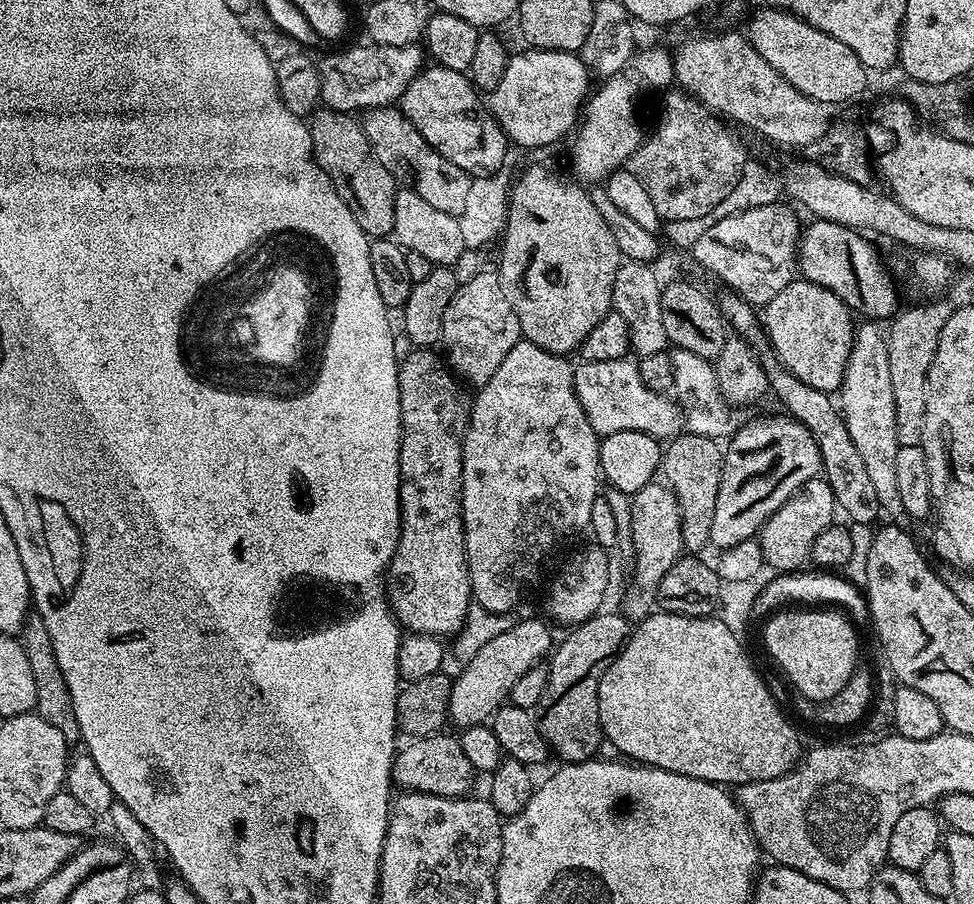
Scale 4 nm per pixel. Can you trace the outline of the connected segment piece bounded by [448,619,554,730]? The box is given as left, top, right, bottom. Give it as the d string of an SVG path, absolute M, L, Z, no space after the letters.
M517 619L512 628L487 642L478 654L474 654L474 658L467 660L461 667L464 669L461 670L460 677L457 675L452 681L448 707L449 721L453 725L456 723L457 729L488 724L496 711L504 707L511 697L514 682L518 682L518 678L526 674L526 670L537 667L553 651L553 625L547 619L544 620Z

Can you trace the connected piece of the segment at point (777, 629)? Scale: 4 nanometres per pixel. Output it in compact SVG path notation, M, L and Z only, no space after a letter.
M780 610L769 615L764 624L764 648L784 671L784 676L811 702L829 700L846 686L846 678L854 674L857 629L840 610Z

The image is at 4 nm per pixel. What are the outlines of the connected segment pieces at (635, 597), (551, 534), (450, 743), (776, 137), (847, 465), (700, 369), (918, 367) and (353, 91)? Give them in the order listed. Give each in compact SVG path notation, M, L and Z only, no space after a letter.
M653 482L642 490L638 490L636 495L631 497L633 510L633 554L635 559L631 561L632 567L632 585L624 592L623 615L627 616L629 621L639 622L651 616L656 603L656 588L662 578L666 578L666 570L674 566L674 562L679 560L682 555L684 543L682 542L682 530L680 529L680 511L676 502L676 496L671 488L660 482Z
M521 338L513 349L502 360L498 370L488 382L481 385L472 400L472 413L468 419L468 429L464 435L462 450L462 522L464 523L464 545L468 559L468 573L472 587L472 599L488 612L511 613L512 607L524 596L524 587L536 576L540 563L556 548L559 540L575 534L579 528L588 528L590 510L594 510L594 502L602 492L600 475L600 441L594 426L590 426L590 418L586 418L586 410L582 410L580 399L576 397L576 387L572 377L573 365L568 365L565 357L542 350L542 346L534 346L530 341Z
M455 735L421 736L401 747L392 763L392 783L397 789L410 792L425 792L435 796L455 796L464 798L472 788L472 779L478 776L470 766L470 758L462 751L459 739Z
M708 32L705 36L688 36L674 51L672 71L675 83L705 108L711 108L733 125L753 128L758 135L776 144L803 149L830 127L829 109L794 90L794 86L790 86L790 82L786 82L786 78L782 78L782 74L758 54L758 50L754 50L747 35Z
M768 354L763 357L762 363L765 371L768 372L768 386L771 395L780 399L780 404L785 413L791 416L810 434L816 443L816 449L820 451L820 466L822 469L822 479L828 483L830 490L836 499L837 509L841 513L845 512L849 516L851 523L864 523L875 525L876 519L881 519L882 509L878 502L878 493L866 471L866 465L862 463L862 457L858 454L858 449L854 442L850 442L850 434L846 430L844 417L840 415L833 397L822 390L814 390L814 386L806 386L794 374L790 374L784 365L776 359L775 355Z
M672 348L669 356L674 368L672 394L680 407L685 431L715 440L731 439L732 435L745 423L746 418L742 416L743 411L739 407L730 405L722 395L717 382L715 365L701 355L681 348Z
M932 298L918 308L905 307L891 317L886 328L888 361L890 362L890 386L894 390L896 407L896 433L901 445L919 445L922 422L926 413L927 374L938 349L942 326L953 312L954 304L944 298Z
M369 43L367 47L336 52L319 61L320 99L327 107L336 112L351 113L356 110L352 108L371 110L395 105L406 86L414 82L426 64L426 52L420 44L382 46Z

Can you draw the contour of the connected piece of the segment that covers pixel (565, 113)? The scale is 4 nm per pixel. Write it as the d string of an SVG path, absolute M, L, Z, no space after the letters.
M527 50L509 55L506 74L494 86L494 90L487 97L486 104L492 116L500 124L500 129L513 145L520 148L544 148L555 140L560 140L568 131L571 133L577 127L578 117L586 104L589 95L588 76L590 68L577 53L574 52L546 52L543 50Z

